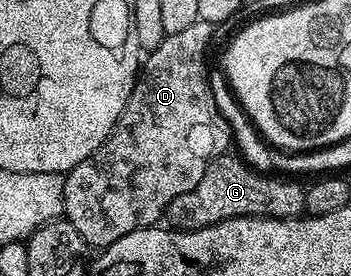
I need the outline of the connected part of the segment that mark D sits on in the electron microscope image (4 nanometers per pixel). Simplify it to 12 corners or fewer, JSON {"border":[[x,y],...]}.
{"border":[[199,20],[65,174],[87,246],[157,226],[231,148]]}

